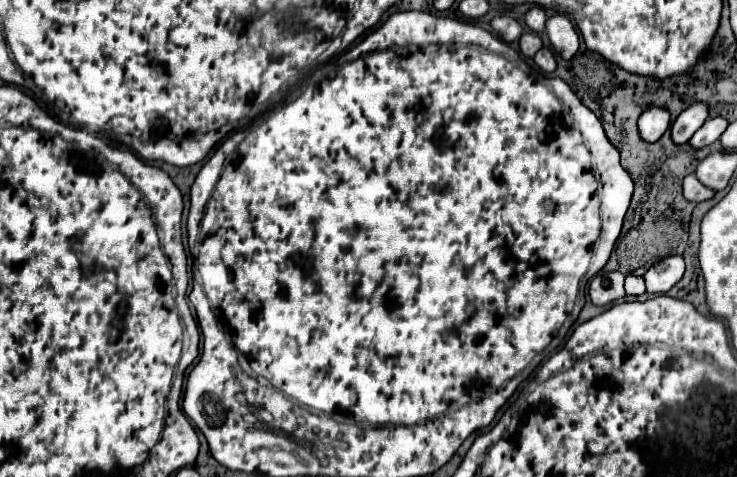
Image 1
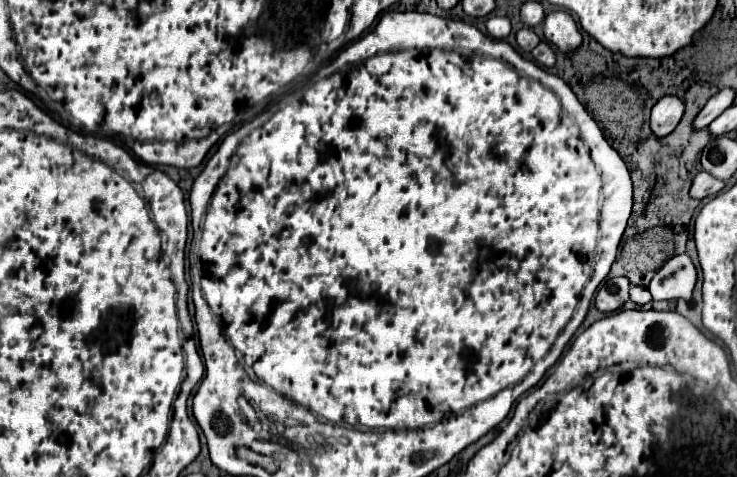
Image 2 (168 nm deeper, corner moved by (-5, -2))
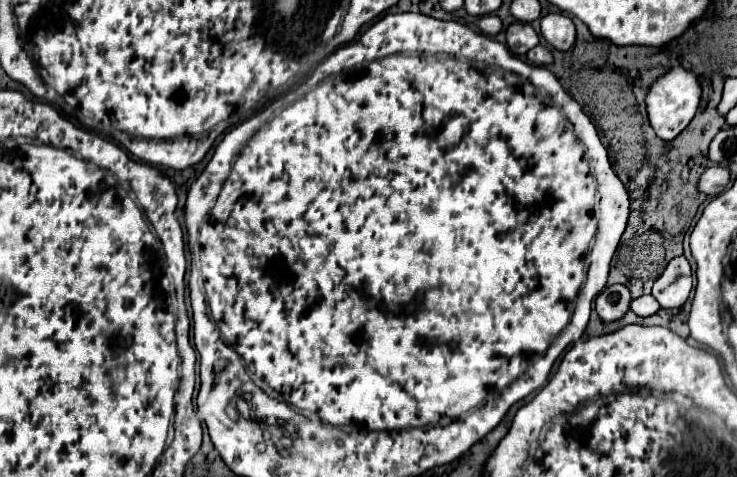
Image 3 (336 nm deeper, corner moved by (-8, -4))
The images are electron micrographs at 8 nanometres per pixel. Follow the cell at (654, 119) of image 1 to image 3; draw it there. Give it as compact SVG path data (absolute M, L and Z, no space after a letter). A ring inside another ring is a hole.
M677 65L677 67L671 67L663 77L655 79L645 97L649 125L655 131L655 135L663 141L673 141L691 123L699 107L699 101L701 101L701 85L691 71Z

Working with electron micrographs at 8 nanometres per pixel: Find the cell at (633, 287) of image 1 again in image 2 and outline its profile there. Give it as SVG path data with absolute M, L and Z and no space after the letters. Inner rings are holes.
M636 285L636 287L630 287L630 299L634 303L638 303L638 305L646 305L648 301L652 301L652 295L650 295L650 291L646 287Z

